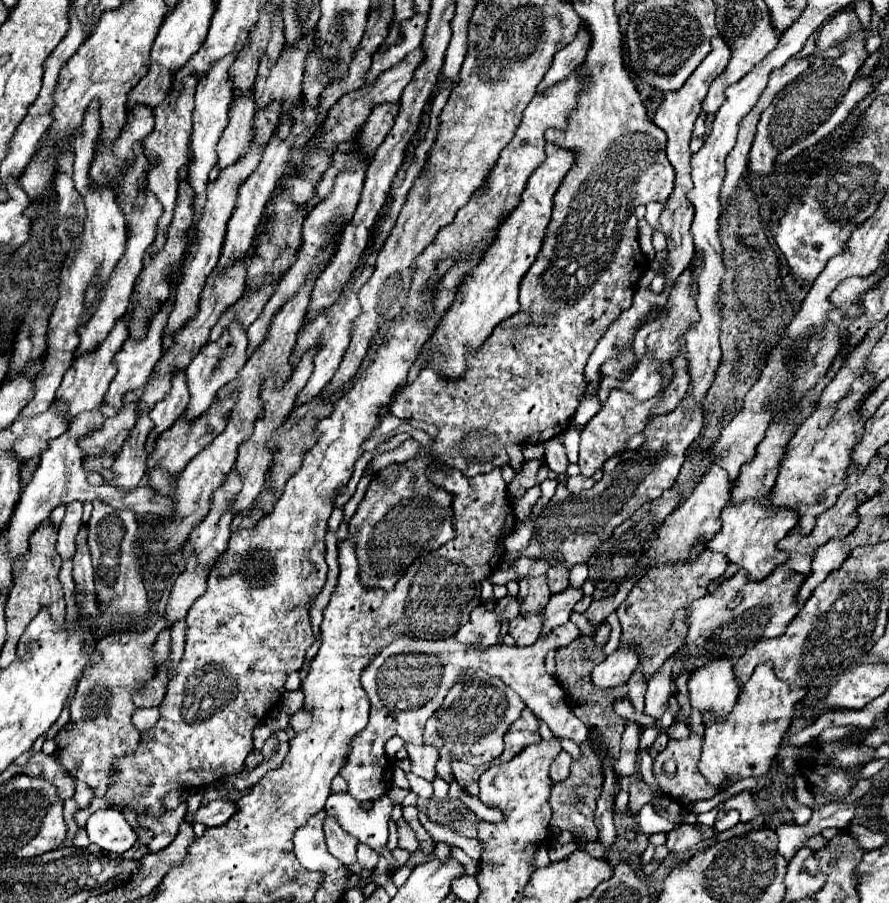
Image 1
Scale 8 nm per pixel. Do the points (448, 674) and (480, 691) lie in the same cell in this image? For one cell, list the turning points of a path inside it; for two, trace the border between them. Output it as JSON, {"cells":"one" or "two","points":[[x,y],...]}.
{"cells":"two","points":[[423,743],[423,731],[426,722],[442,705],[450,688],[453,688],[454,684],[459,682],[459,679],[466,678]]}

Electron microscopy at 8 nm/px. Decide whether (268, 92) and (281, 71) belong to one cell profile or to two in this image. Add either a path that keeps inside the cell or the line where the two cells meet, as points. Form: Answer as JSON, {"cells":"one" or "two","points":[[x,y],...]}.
{"cells":"one","points":[[272,82]]}

